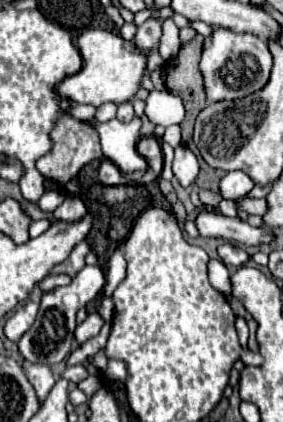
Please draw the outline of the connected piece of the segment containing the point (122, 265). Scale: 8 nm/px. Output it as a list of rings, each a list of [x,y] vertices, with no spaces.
[[[116,249],[108,261],[108,271],[106,271],[106,285],[104,285],[104,295],[112,297],[114,289],[124,281],[126,277],[126,261],[122,255],[122,249]]]

